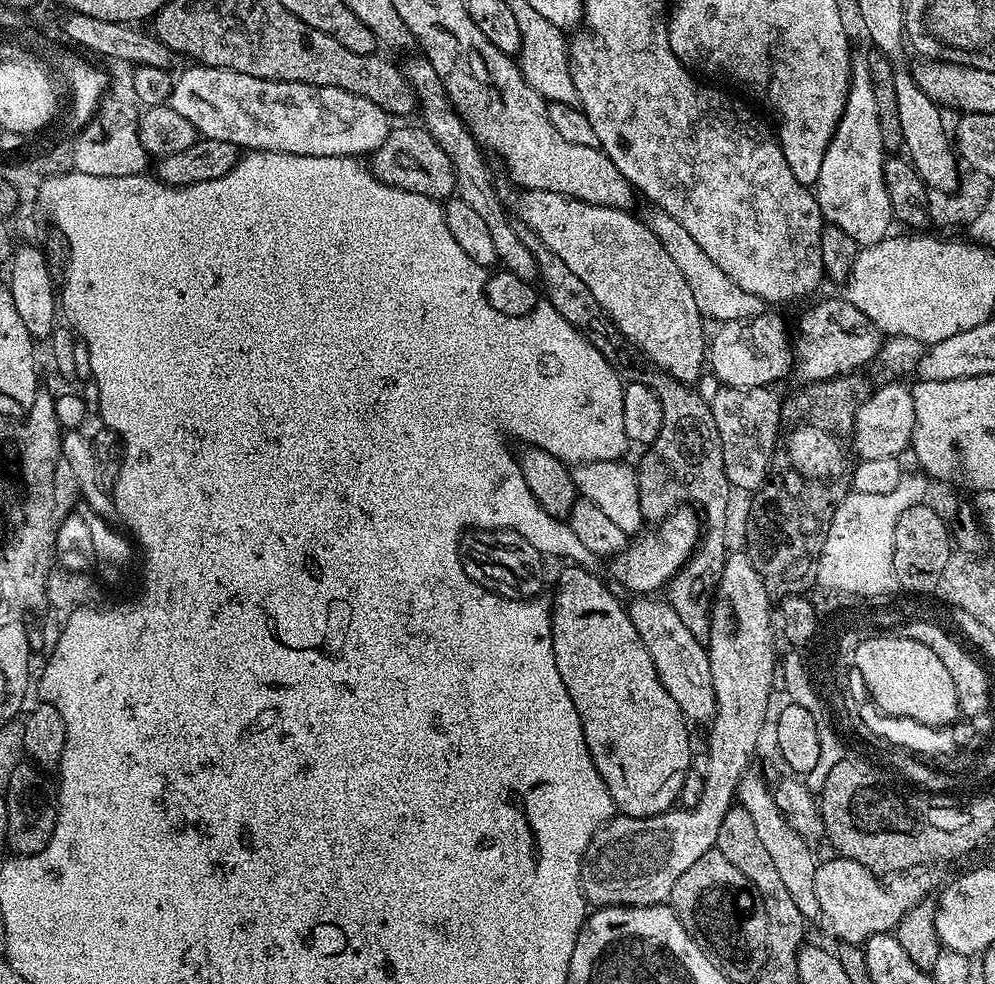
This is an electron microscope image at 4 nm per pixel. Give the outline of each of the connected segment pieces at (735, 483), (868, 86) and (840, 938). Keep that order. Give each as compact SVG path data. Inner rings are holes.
M720 386L717 389L717 392L710 396L710 403L714 426L718 426L718 438L722 438L722 466L726 466L726 478L733 488L741 488L755 494L768 479L768 469L772 467L776 439L780 436L781 397L776 397L771 387Z
M856 58L852 62L846 106L842 118L836 123L834 138L830 138L830 146L826 146L826 158L822 158L822 171L814 191L825 221L838 226L838 230L846 230L846 234L860 246L877 244L885 239L890 232L888 227L894 224L890 194L886 194L884 181L885 159L868 61Z
M839 854L833 860L821 859L814 874L814 891L818 893L819 927L822 926L840 944L863 945L874 934L892 932L916 904L929 899L936 880L928 866L909 868L892 874L883 884L877 873Z

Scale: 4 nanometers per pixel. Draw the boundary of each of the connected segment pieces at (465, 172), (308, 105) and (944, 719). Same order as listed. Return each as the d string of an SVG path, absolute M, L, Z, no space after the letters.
M422 54L415 55L402 60L402 71L406 82L410 82L416 95L418 116L424 119L421 120L423 128L434 138L434 142L438 142L438 146L442 146L442 150L446 150L454 166L455 195L462 202L466 202L466 206L471 206L482 217L482 222L486 222L486 227L490 229L490 239L494 241L497 261L510 274L518 274L518 278L522 278L527 284L535 285L540 278L538 262L534 262L534 254L530 254L522 238L518 238L517 225L508 221L508 212L504 209L499 194L496 193L496 184L492 181L492 172L488 169L487 162L484 161L485 153L481 145L472 137L464 120L452 107L446 94L446 86L442 78L438 78L438 70L434 70L434 66L430 66L430 62Z
M188 66L181 76L175 77L172 85L172 108L194 126L197 133L205 140L217 140L218 142L230 142L241 150L254 152L281 152L282 154L302 154L303 156L354 156L363 157L371 154L382 142L386 142L390 131L390 117L382 110L382 106L374 106L370 98L362 98L358 94L350 94L346 90L338 90L330 86L314 86L313 84L300 84L299 82L278 82L266 78L250 78L250 74L238 74L233 68L205 68L203 66Z
M868 636L860 649L860 668L870 681L868 692L876 692L870 698L872 703L888 716L914 719L915 722L938 728L955 725L961 715L958 690L954 690L954 678L950 678L946 666L942 666L938 659L938 654L934 654L930 646L921 644L891 644L886 636Z

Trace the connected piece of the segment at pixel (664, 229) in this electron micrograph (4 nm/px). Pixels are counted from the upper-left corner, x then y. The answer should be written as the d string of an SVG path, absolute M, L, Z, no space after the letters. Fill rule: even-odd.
M657 211L657 216L650 220L650 227L662 246L666 246L666 254L678 262L678 270L682 270L686 282L690 282L690 290L694 290L694 302L698 302L701 316L715 322L751 320L765 311L765 301L759 300L754 294L746 294L737 284L730 282L730 278L726 278L726 274L722 274L722 270L718 270L718 266L714 266L706 254L702 254L698 242L694 242L694 238L690 238L690 234L686 234L686 230L682 230L682 226L670 218L670 214Z

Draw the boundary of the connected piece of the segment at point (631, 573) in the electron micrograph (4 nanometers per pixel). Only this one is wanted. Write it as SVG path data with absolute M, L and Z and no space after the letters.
M685 506L677 508L675 512L671 512L666 519L659 521L655 526L647 532L641 531L639 534L633 535L628 541L628 545L607 561L608 572L621 584L622 587L634 592L633 595L651 595L656 590L660 591L667 585L668 581L684 567L693 552L696 550L696 545L699 544L702 535L702 516L695 507Z

